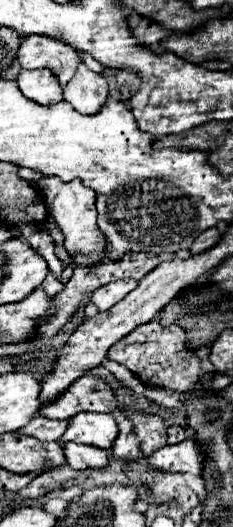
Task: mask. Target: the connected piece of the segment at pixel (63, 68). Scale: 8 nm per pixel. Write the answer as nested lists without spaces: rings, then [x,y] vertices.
[[[33,34],[23,40],[19,48],[19,62],[25,70],[49,68],[59,78],[61,88],[65,88],[81,64],[81,58],[69,44],[51,36]]]

